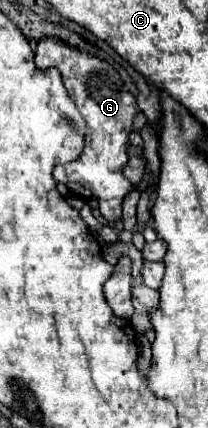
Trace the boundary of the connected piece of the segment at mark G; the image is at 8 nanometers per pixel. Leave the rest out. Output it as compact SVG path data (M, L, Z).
M53 38L39 40L35 52L35 64L41 68L59 70L69 96L77 104L87 124L83 154L75 162L57 166L53 170L53 178L69 186L81 198L87 200L95 198L99 202L101 216L107 218L109 222L117 222L121 218L121 204L125 196L135 190L133 184L123 176L123 168L127 162L125 146L129 142L133 118L139 112L135 98L123 90L123 82L117 70L113 70L107 62L83 54L77 48L63 44L61 40L53 40Z

